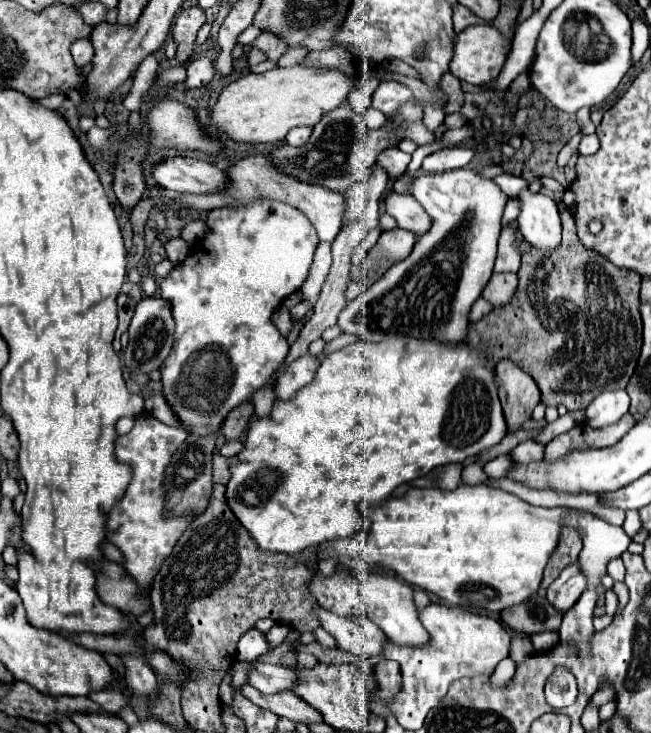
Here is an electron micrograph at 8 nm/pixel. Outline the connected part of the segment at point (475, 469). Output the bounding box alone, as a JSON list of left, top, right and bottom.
[462,464,486,484]

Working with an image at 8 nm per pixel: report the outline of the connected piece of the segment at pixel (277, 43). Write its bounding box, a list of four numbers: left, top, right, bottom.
[250,32,288,62]

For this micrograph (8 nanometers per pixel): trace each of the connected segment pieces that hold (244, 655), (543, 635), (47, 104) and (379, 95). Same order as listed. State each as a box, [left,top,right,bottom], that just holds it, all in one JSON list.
[[238,628,270,662],[532,632,558,652],[38,92,66,110],[372,82,412,116]]

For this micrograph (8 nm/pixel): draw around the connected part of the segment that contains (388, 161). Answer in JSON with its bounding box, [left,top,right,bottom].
[378,148,410,180]

